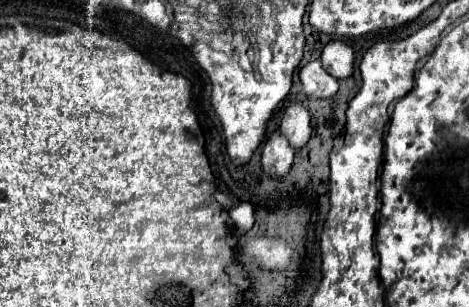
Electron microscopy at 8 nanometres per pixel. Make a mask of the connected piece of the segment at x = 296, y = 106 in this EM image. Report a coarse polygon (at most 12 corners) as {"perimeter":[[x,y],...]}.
{"perimeter":[[290,103],[280,131],[294,149],[304,147],[312,133],[310,111]]}

